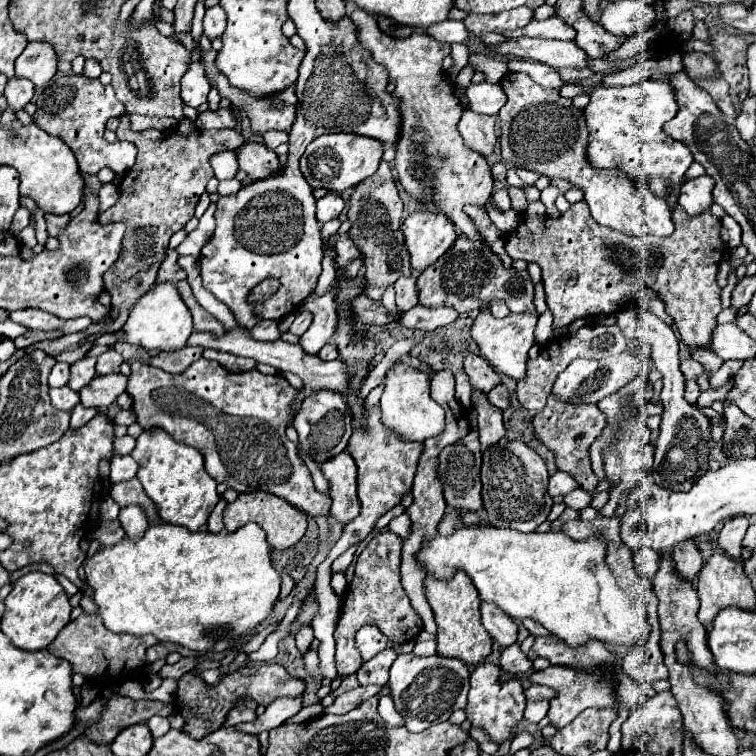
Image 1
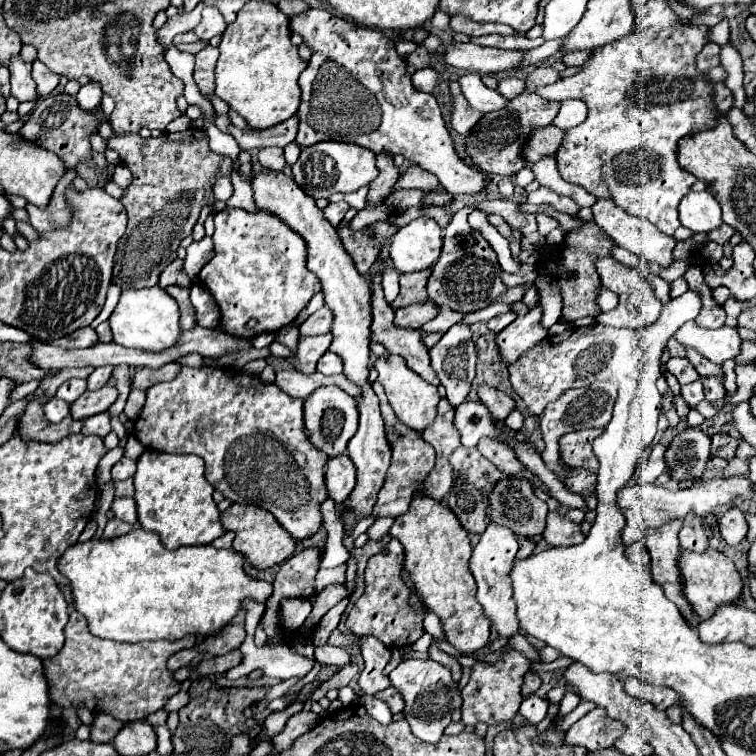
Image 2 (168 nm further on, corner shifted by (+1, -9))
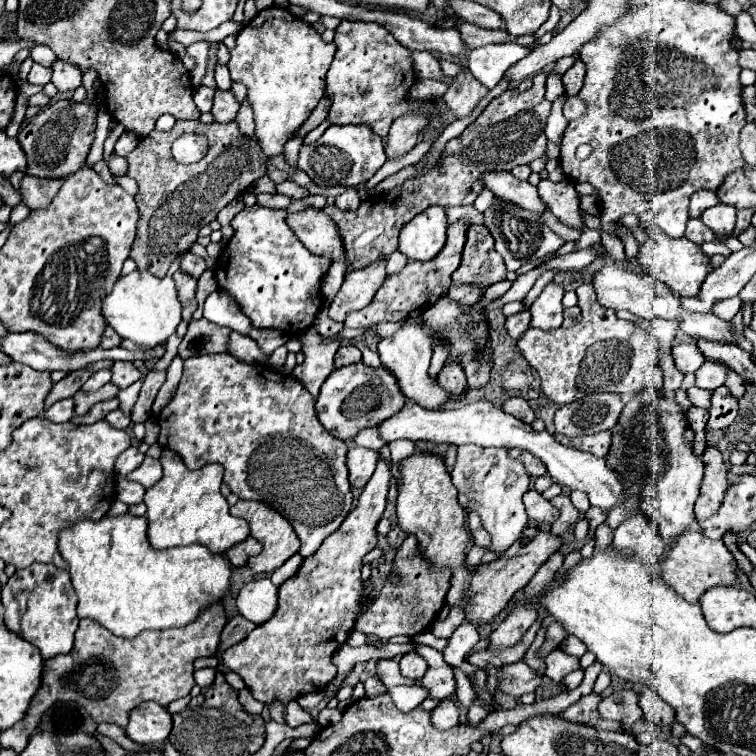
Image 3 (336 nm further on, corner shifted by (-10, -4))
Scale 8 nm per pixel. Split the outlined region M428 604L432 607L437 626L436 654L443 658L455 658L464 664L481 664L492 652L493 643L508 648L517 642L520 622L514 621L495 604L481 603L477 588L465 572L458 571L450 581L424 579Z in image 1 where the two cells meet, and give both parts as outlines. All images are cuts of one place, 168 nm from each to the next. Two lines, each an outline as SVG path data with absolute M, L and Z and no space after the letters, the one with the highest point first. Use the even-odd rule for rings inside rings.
M458 571L450 581L424 579L428 604L432 607L437 626L436 654L443 658L455 658L464 664L481 664L490 656L493 647L488 632L481 621L481 600L474 583L465 572Z
M481 603L481 621L493 643L500 648L508 648L517 642L520 622L514 621L505 612L499 611L495 604Z

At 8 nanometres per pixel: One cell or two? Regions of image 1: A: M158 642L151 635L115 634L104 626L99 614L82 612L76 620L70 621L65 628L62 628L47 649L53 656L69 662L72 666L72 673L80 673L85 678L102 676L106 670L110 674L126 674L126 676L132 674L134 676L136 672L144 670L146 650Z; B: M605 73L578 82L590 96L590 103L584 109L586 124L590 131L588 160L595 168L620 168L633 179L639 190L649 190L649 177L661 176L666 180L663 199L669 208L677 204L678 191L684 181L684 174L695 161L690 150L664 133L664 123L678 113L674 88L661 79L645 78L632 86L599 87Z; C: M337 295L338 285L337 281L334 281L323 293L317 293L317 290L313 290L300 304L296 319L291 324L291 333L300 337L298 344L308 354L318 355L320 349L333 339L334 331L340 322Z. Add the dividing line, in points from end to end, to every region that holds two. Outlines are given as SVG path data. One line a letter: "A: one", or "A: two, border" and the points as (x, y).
A: one
B: one
C: two, border (298, 311), (307, 311), (312, 316), (309, 325), (299, 336)

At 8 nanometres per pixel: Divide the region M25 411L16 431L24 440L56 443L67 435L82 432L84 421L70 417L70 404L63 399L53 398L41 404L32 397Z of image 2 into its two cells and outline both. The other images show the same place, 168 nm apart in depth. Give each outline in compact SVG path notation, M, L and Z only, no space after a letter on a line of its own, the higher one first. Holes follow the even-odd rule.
M30 398L26 412L20 418L16 434L24 440L56 443L67 435L82 432L84 421L68 417L63 419L62 423L49 423L44 417L43 407L44 404L41 404L38 398Z
M53 398L44 404L43 412L49 423L62 423L63 419L70 417L70 404L63 399Z

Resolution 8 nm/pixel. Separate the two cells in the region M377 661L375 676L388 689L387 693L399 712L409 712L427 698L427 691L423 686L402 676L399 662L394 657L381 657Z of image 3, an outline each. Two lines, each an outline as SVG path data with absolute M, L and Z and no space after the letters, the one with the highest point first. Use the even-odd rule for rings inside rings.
M381 657L376 662L376 675L378 680L389 689L398 685L413 686L417 681L409 680L402 676L399 669L399 662L394 657Z
M418 684L413 686L398 685L388 689L392 703L399 712L409 712L413 707L418 707L427 698L427 691Z

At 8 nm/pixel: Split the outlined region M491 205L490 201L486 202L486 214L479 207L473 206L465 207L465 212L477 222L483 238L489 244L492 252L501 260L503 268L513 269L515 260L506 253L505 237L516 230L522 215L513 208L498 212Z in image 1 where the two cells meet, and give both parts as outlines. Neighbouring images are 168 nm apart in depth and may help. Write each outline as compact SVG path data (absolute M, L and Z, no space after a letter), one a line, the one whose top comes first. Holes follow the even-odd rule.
M490 201L486 202L486 215L491 217L492 223L496 228L498 228L502 234L510 234L516 230L516 227L519 226L522 215L515 211L513 208L508 211L498 212L494 210L491 206Z
M467 206L465 207L465 212L469 213L470 217L473 217L473 220L479 225L483 238L489 244L489 248L492 249L492 252L498 256L498 259L501 260L503 268L513 269L513 262L515 260L506 253L505 246L505 237L506 234L494 226L492 223L491 217L484 214L479 207Z

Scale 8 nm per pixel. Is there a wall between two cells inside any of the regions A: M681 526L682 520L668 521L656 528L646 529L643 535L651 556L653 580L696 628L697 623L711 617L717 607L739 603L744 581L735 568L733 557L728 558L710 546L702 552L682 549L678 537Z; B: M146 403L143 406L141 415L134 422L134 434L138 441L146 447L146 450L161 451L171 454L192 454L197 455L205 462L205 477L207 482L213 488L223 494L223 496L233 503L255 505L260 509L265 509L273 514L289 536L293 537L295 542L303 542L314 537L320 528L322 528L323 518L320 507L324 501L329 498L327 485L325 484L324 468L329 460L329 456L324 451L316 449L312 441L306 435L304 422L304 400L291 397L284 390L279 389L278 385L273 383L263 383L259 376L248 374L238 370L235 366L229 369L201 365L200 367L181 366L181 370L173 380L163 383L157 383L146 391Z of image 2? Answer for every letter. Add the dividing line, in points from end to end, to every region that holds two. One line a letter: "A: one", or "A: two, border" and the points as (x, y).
A: two, border (682, 549), (677, 556), (681, 594), (700, 619)
B: one

